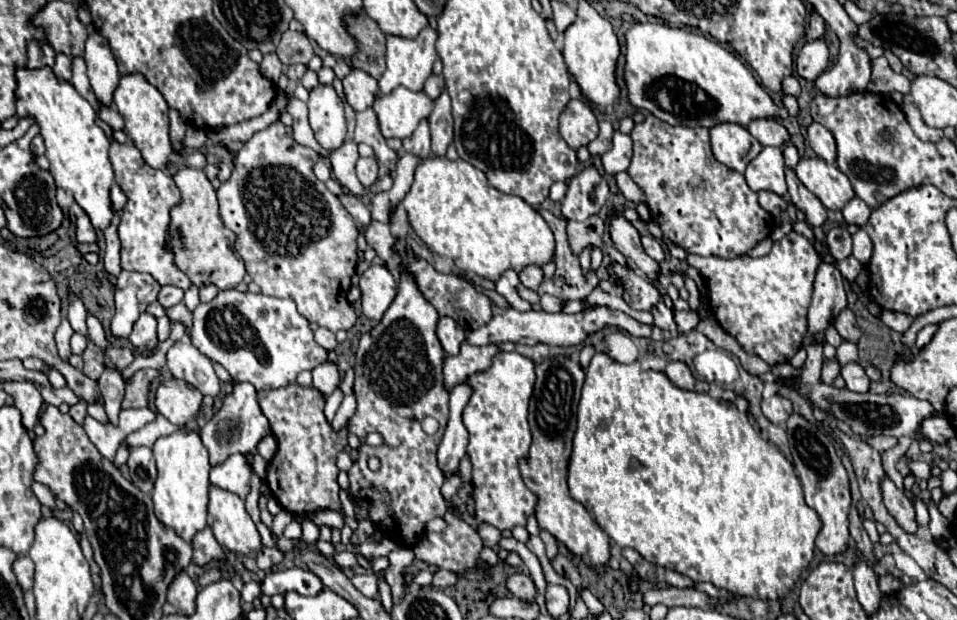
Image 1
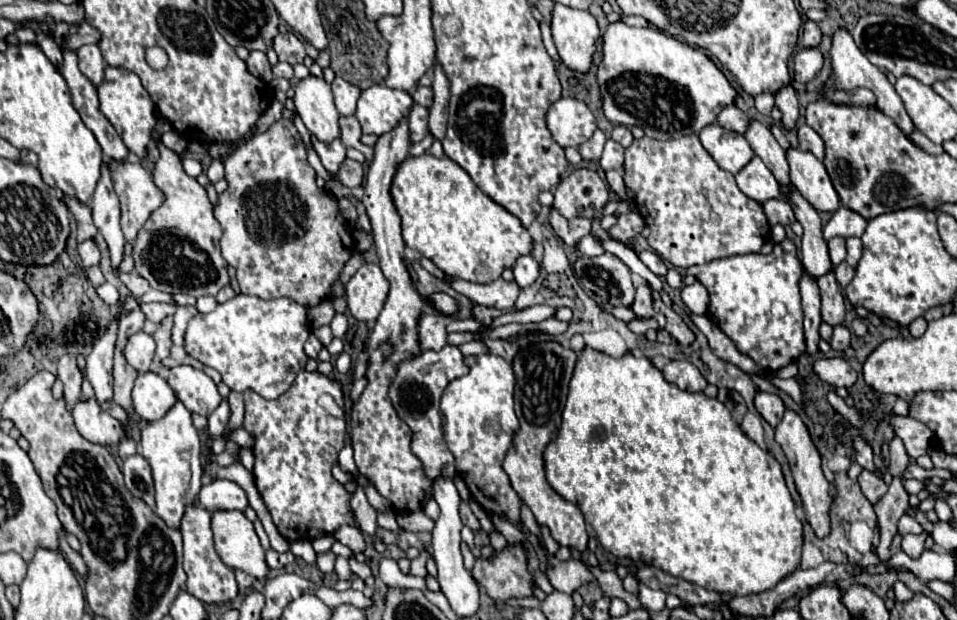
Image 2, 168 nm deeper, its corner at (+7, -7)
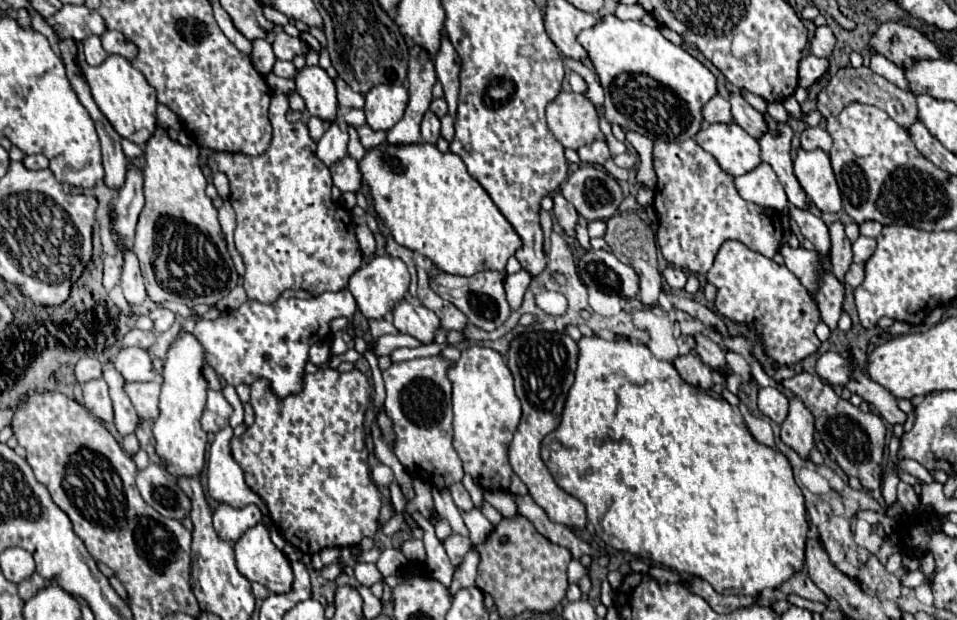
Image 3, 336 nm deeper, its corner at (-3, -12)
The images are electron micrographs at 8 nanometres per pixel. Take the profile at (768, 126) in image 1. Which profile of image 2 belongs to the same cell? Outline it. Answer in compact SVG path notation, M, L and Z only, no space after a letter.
M734 105L724 107L718 113L718 119L716 119L718 125L722 125L724 129L730 129L730 131L736 131L736 133L746 131L746 121L748 121L748 115L744 111L740 111L738 107L734 107Z

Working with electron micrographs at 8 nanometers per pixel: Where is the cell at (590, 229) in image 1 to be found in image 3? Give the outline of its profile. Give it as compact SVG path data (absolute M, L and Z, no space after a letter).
M560 192L554 194L554 216L556 216L558 224L564 228L564 232L568 236L576 238L576 226L578 226L580 216L578 216L576 208L568 200L564 200L564 196Z

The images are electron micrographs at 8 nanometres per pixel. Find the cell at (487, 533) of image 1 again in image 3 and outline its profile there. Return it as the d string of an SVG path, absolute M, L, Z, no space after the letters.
M456 482L454 486L450 486L450 494L452 494L452 500L454 504L462 510L462 512L470 512L474 508L472 500L470 500L470 494L468 490L462 486L462 482Z

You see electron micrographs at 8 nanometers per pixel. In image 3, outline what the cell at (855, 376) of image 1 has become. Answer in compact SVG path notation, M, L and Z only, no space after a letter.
M826 352L818 358L816 372L822 380L826 380L830 386L846 386L848 378L852 376L850 362L842 358L836 352Z

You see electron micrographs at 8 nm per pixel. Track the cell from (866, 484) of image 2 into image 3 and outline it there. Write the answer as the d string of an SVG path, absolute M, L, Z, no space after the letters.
M802 372L802 374L796 374L794 378L782 380L780 384L784 388L792 390L814 414L816 430L818 430L822 442L826 444L830 456L838 462L838 466L848 476L860 478L860 482L866 490L878 490L882 486L880 464L882 464L882 450L884 450L884 436L886 436L882 418L872 412L868 412L868 414L860 412L860 408L852 406L848 400L842 400L840 396L836 396L832 386L816 374Z

